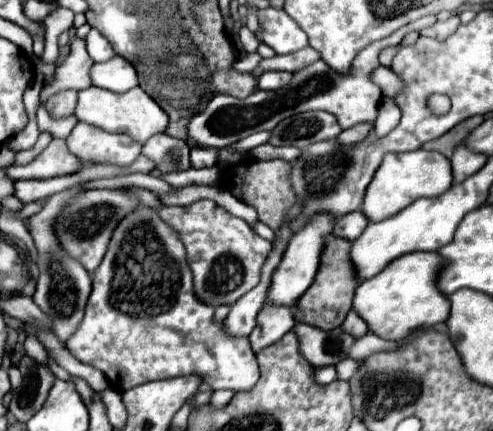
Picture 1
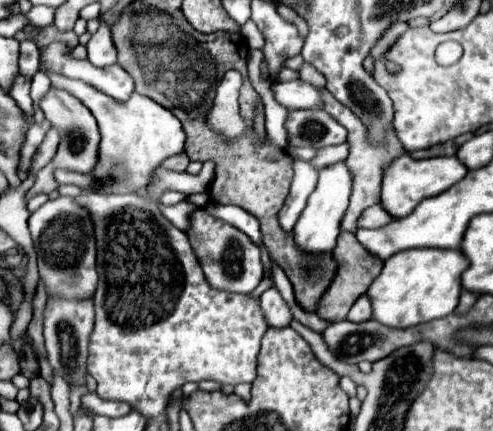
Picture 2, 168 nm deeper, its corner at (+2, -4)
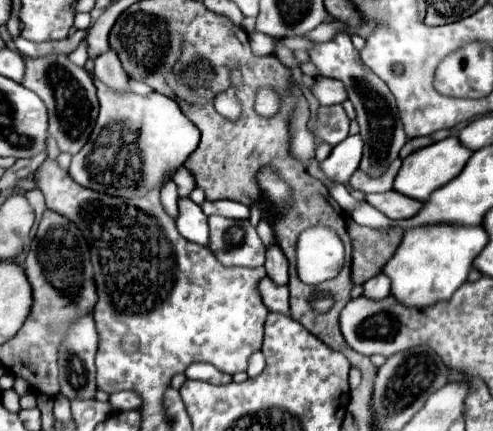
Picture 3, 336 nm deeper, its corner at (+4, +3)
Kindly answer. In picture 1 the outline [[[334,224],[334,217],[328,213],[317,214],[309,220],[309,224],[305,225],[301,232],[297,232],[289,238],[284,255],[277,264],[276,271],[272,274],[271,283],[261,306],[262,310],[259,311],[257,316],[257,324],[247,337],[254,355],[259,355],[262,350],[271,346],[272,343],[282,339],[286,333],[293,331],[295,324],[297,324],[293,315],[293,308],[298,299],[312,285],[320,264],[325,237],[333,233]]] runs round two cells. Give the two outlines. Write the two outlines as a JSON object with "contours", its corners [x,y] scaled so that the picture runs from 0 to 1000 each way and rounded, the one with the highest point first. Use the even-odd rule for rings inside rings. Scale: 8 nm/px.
{"contours":[[[[665,494],[643,497],[627,510],[627,520],[619,522],[617,531],[611,531],[611,538],[602,538],[602,543],[586,552],[576,592],[572,592],[568,608],[562,613],[560,629],[552,636],[550,657],[544,664],[535,701],[529,710],[531,719],[550,710],[598,712],[604,694],[633,661],[649,613],[659,550],[675,541],[677,520],[677,503]]],[[[550,710],[525,722],[521,752],[501,782],[515,824],[572,787],[580,773],[594,768],[602,752],[594,731],[594,715],[578,710]]]]}

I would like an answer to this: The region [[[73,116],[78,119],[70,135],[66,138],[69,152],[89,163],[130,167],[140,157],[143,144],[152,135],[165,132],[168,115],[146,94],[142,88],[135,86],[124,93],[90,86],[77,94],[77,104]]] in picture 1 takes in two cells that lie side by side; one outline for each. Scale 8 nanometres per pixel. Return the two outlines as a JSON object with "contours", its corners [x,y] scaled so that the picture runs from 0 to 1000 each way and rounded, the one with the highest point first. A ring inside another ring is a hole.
{"contours":[[[[183,200],[166,206],[156,218],[156,241],[148,269],[158,281],[185,288],[193,297],[209,299],[211,306],[249,309],[264,316],[276,332],[294,334],[308,313],[335,306],[341,290],[341,267],[296,218],[288,204],[274,200],[268,209],[252,216],[235,216],[225,209]]],[[[160,281],[132,325],[140,353],[181,378],[264,387],[284,364],[288,334],[249,309],[211,306]]]]}

